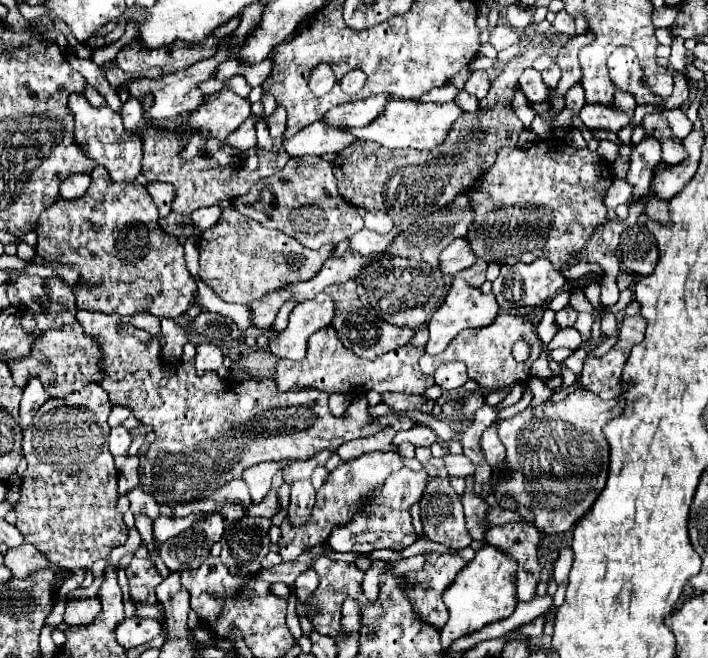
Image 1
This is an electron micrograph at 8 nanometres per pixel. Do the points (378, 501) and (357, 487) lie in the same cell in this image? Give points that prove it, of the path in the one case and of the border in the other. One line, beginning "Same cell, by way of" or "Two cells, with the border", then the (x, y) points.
Two cells, with the border (362, 505), (372, 490), (380, 487), (390, 474), (401, 470), (404, 466)

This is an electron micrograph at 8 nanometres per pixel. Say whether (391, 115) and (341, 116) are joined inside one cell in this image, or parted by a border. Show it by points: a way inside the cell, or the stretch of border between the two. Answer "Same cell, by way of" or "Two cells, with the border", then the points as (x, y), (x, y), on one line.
Two cells, with the border (348, 130), (348, 128), (364, 127), (372, 123), (381, 114), (382, 108), (385, 108), (390, 98)

